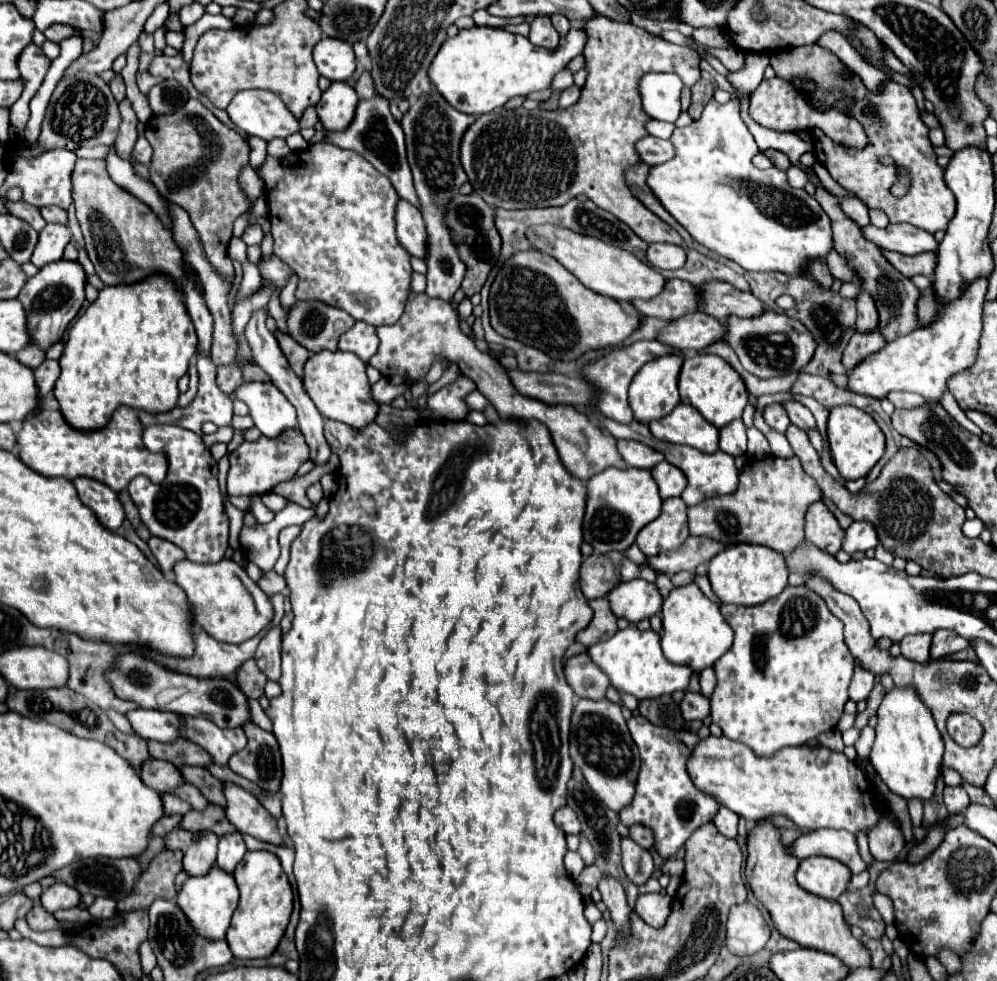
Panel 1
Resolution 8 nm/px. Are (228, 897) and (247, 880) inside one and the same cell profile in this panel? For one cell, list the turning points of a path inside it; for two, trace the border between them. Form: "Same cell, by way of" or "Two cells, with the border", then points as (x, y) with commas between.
Two cells, with the border (225, 938), (234, 911), (238, 908), (240, 896), (240, 892), (236, 880), (234, 879), (233, 873)

